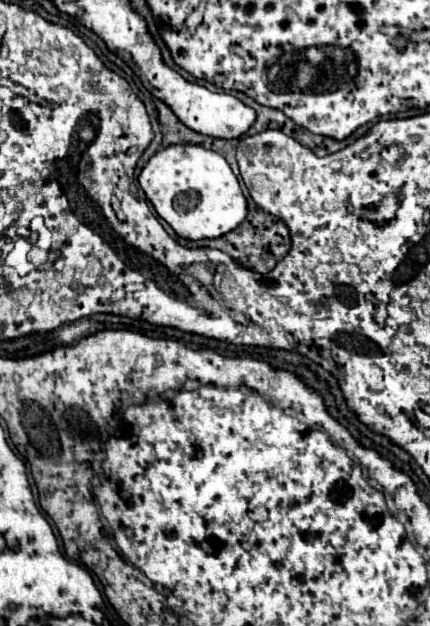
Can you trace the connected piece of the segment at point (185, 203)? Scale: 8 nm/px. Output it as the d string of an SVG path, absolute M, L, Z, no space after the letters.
M169 145L159 149L141 169L139 185L173 231L189 241L213 239L233 231L247 215L247 201L229 163L201 145Z

